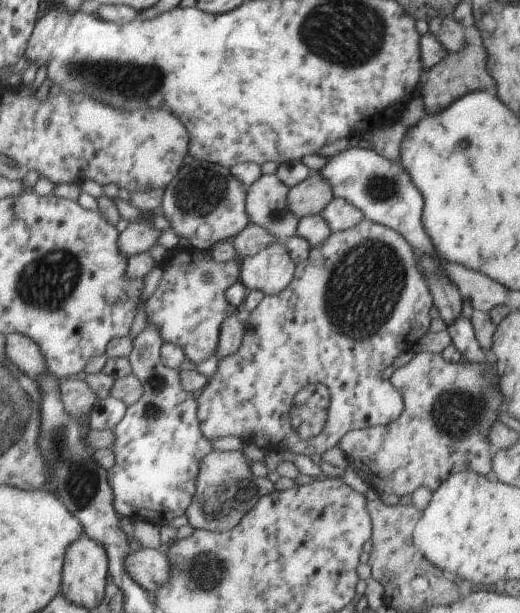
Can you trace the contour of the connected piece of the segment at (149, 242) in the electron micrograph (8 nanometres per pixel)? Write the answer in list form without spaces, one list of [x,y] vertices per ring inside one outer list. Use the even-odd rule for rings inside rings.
[[[147,222],[129,223],[126,230],[118,236],[118,247],[127,258],[147,253],[157,244],[161,232],[150,227]]]

